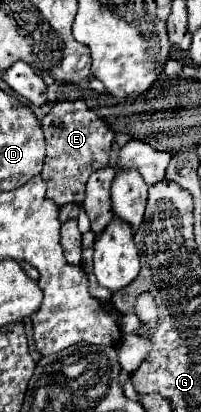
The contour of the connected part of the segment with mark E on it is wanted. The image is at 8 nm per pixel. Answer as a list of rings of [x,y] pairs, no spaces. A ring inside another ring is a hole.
[[[81,99],[55,103],[53,109],[41,119],[41,129],[47,141],[47,155],[41,171],[41,177],[47,183],[47,199],[55,201],[57,205],[81,205],[89,173],[105,167],[109,161],[109,149],[115,137],[113,131]]]

